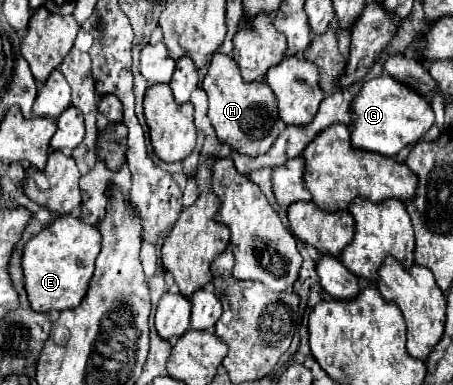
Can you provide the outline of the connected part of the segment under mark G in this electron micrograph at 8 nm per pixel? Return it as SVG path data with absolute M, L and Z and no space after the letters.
M386 73L362 85L358 95L352 99L350 111L352 111L350 143L354 143L354 147L358 149L374 151L388 157L396 157L398 151L404 149L408 143L418 141L434 123L430 103L414 89L402 85L400 81L392 79Z

